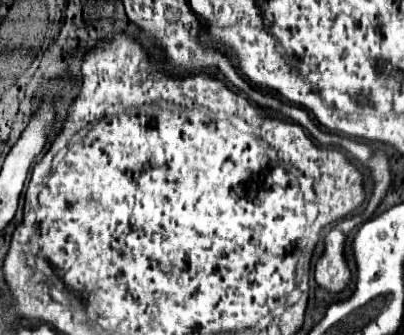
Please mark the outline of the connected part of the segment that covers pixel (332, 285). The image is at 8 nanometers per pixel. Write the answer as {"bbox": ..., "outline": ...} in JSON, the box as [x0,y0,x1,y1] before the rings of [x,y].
{"bbox":[315,217,355,293],"outline":[[[355,217],[339,221],[325,237],[325,253],[315,265],[315,281],[329,293],[341,293],[351,283],[351,271],[345,259],[347,233],[355,229]]]}

